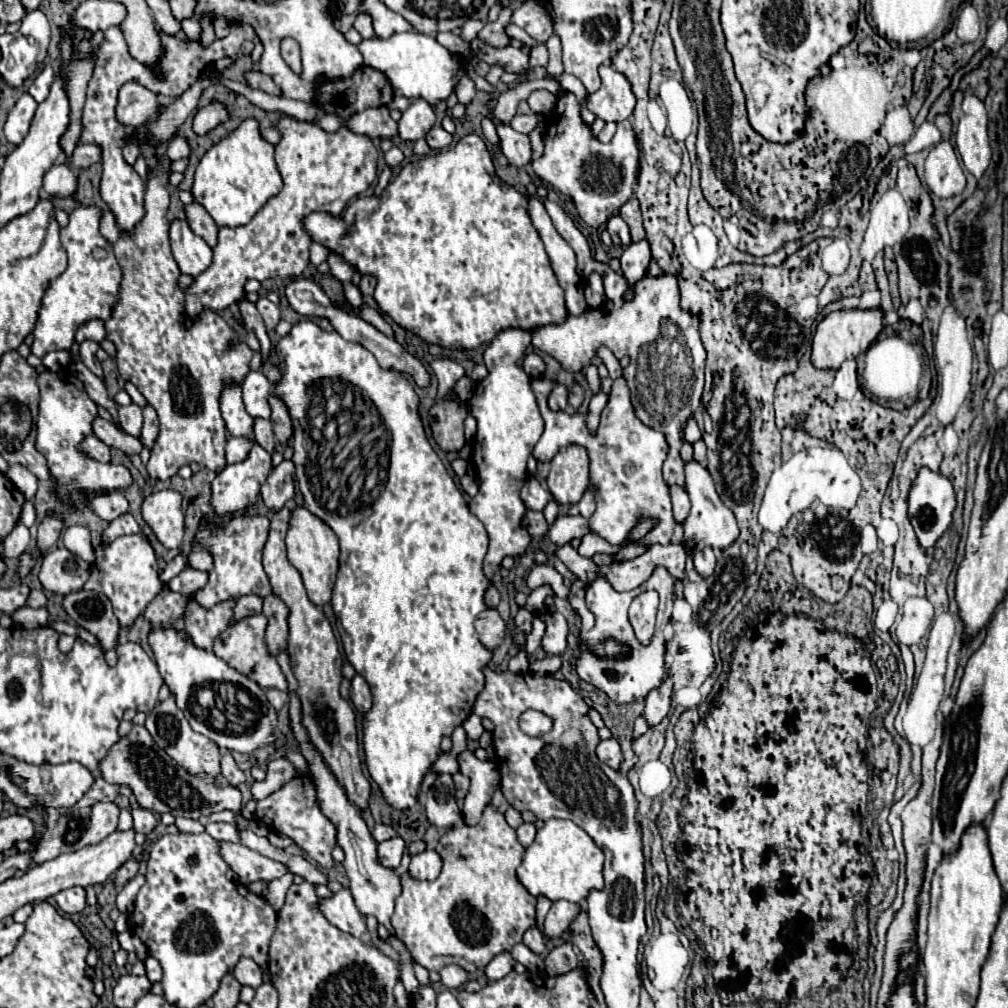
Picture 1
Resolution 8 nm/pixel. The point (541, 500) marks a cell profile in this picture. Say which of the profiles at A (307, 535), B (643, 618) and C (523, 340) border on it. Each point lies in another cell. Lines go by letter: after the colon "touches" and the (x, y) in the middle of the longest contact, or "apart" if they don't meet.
A: apart
B: apart
C: touches (520, 493)

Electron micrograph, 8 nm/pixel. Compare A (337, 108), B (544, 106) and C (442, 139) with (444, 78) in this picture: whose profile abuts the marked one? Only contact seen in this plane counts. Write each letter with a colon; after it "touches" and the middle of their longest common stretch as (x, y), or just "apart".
A: touches (383, 75)
B: apart
C: apart

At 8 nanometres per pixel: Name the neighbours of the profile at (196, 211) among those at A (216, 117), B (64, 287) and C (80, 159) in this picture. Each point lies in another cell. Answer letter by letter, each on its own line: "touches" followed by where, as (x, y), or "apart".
A: apart
B: apart
C: apart

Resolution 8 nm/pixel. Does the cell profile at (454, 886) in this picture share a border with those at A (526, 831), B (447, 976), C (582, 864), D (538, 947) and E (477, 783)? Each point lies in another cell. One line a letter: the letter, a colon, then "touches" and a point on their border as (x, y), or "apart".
A: touches (517, 838)
B: touches (458, 965)
C: touches (519, 880)
D: touches (526, 931)
E: touches (479, 818)

